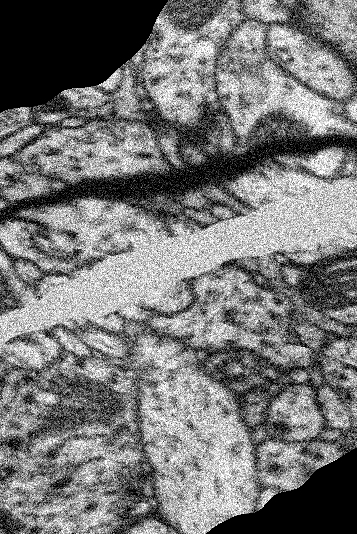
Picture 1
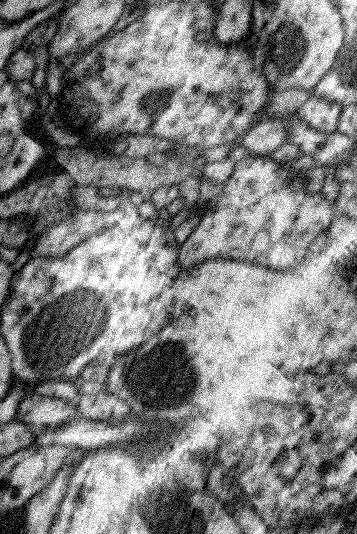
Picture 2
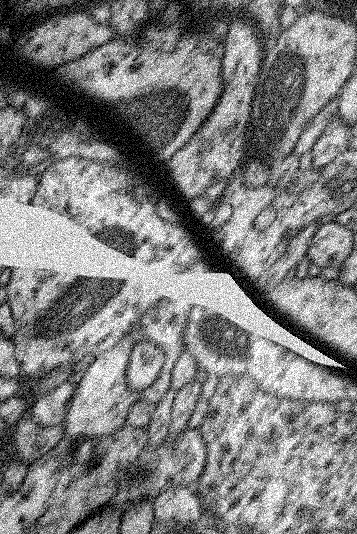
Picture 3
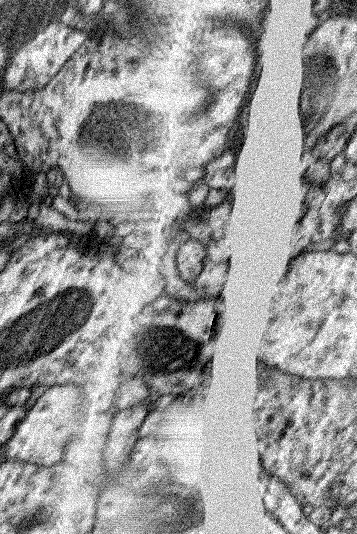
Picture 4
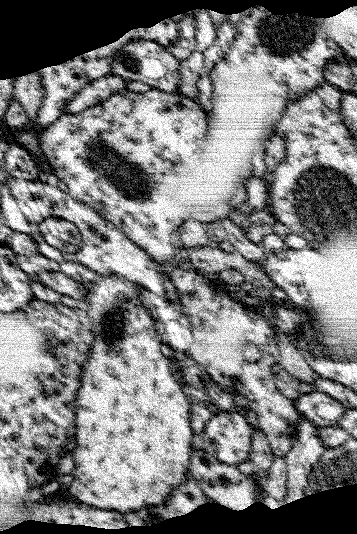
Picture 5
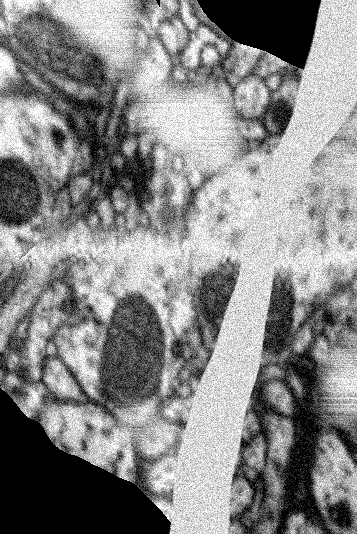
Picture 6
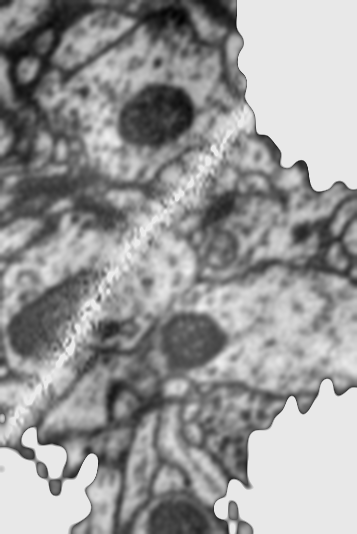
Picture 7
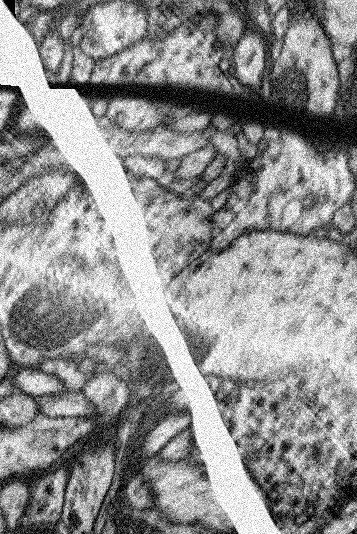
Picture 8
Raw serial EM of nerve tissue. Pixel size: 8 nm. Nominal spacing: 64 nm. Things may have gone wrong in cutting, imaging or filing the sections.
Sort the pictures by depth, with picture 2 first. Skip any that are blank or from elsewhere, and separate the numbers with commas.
2, 8, 6, 7, 4, 3, 5, 1

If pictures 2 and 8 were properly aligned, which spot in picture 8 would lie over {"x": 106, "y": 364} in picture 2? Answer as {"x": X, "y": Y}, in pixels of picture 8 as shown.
{"x": 113, "y": 337}

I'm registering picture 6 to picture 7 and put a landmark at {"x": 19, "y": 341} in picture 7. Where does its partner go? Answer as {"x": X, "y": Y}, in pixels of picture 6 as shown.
{"x": 121, "y": 397}

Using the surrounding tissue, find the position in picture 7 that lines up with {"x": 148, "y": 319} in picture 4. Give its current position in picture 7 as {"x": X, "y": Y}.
{"x": 181, "y": 309}

